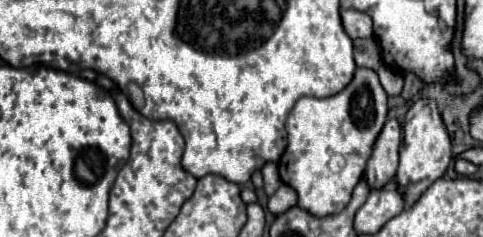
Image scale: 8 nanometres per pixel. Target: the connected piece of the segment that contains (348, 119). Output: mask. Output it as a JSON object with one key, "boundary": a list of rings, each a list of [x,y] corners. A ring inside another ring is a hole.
{"boundary":[[[357,68],[353,80],[335,96],[309,98],[295,102],[287,118],[287,148],[279,160],[279,174],[285,184],[297,190],[299,206],[313,216],[341,212],[351,200],[355,184],[365,172],[371,146],[387,120],[387,94],[379,76],[371,68]],[[331,160],[343,160],[339,170],[331,168]]]}

